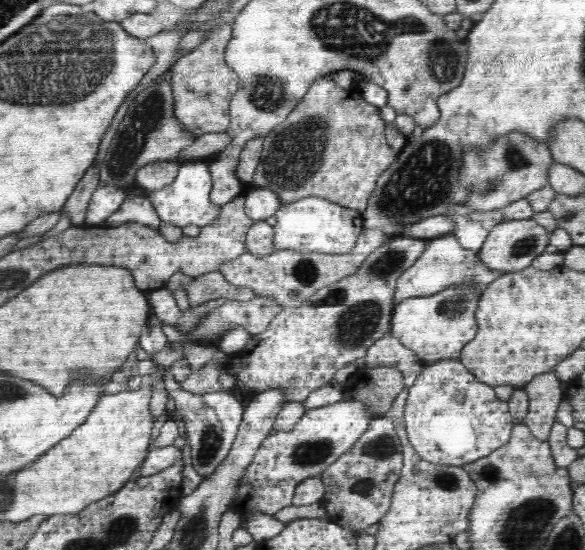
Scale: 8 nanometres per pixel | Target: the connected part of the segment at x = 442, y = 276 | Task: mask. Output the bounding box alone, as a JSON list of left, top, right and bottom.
[393,235,506,305]

